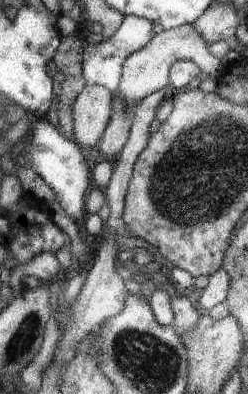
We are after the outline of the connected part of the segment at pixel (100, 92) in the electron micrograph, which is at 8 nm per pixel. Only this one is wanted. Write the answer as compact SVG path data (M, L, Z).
M98 84L82 90L73 111L78 145L98 146L114 111L113 99L114 94Z

